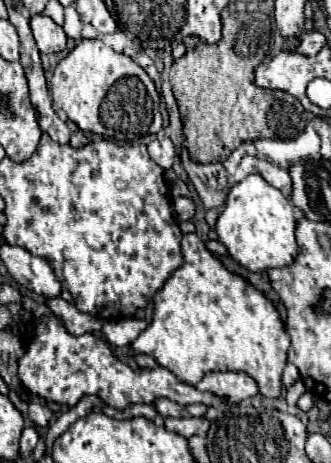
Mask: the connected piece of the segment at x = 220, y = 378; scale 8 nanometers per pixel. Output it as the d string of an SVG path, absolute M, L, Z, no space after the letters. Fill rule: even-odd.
M238 371L206 373L196 387L200 391L214 391L214 395L228 397L230 403L240 403L258 395L258 383L250 375Z

